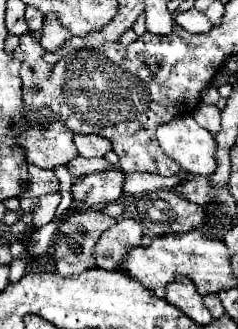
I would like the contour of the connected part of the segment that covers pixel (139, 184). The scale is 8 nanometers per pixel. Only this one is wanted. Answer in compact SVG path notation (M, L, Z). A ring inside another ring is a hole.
M126 174L126 194L144 194L158 188L176 188L182 182L182 174L164 178L164 176L152 176L152 174Z

